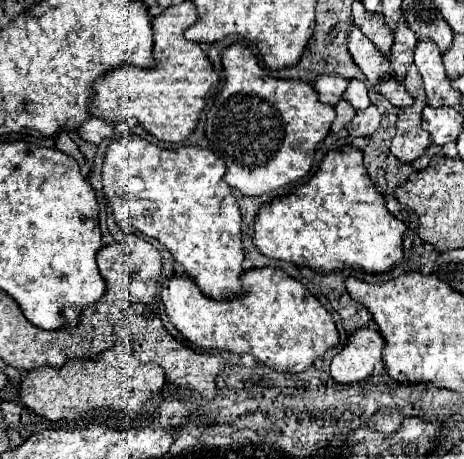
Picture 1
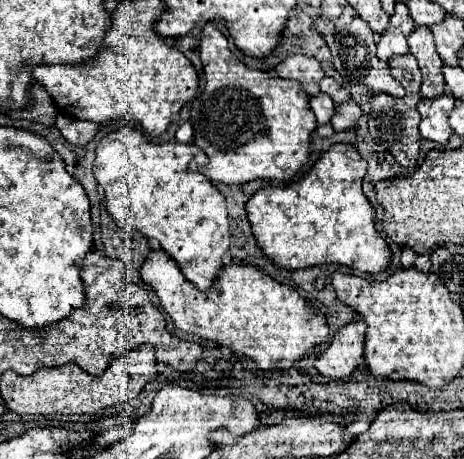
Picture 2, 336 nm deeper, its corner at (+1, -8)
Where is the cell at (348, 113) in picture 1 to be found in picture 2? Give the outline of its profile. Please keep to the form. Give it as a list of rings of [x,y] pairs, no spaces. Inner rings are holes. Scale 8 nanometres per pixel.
[[[321,92],[319,96],[311,98],[311,110],[315,112],[319,124],[327,124],[331,120],[331,116],[335,114],[335,104],[333,104],[331,96],[327,96],[327,94]]]

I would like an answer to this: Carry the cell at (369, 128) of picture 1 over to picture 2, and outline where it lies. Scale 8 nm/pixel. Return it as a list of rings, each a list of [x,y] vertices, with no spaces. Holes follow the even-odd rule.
[[[349,100],[345,104],[339,104],[333,118],[331,118],[331,126],[335,132],[343,132],[343,130],[349,130],[353,126],[357,126],[361,118],[361,108],[357,102]]]

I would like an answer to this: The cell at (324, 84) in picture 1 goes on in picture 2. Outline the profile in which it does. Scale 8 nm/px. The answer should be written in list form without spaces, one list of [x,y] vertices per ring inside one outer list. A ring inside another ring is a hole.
[[[301,54],[289,56],[275,70],[277,70],[277,74],[281,78],[297,80],[309,96],[317,96],[321,92],[319,90],[319,80],[325,76],[325,72],[323,72],[323,68],[321,68],[321,64],[319,64],[317,58],[301,56]]]

